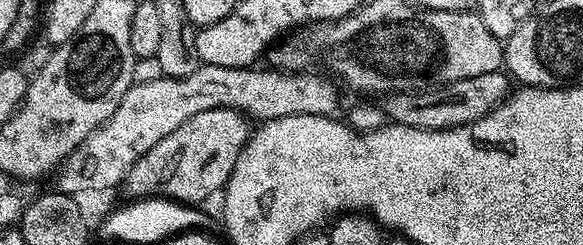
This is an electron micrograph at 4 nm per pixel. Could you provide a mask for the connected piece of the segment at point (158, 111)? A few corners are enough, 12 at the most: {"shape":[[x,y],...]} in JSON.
{"shape":[[201,64],[133,83],[58,169],[59,191],[119,189],[202,110],[335,117],[316,70]]}

